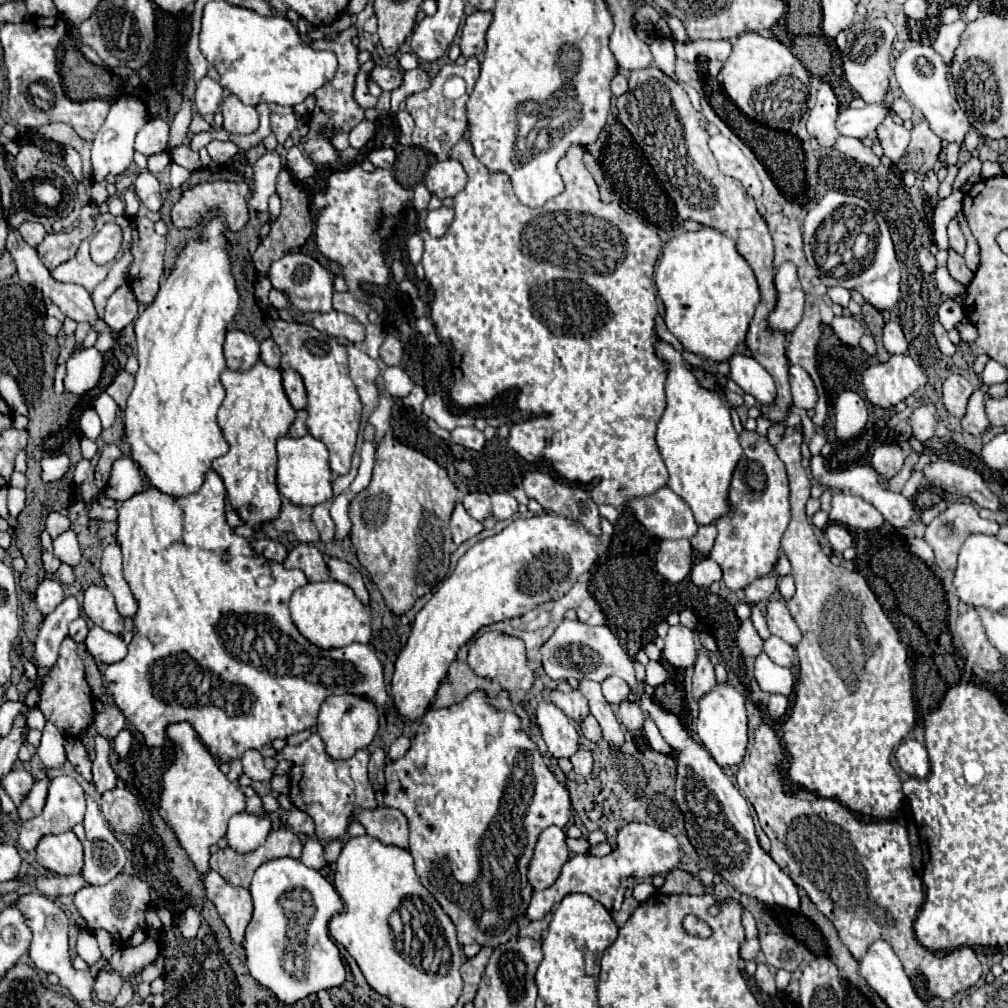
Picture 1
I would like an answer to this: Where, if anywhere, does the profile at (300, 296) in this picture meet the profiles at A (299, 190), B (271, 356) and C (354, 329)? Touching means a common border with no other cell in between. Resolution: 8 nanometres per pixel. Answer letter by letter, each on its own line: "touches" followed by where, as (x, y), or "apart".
A: touches (274, 262)
B: apart
C: touches (321, 312)

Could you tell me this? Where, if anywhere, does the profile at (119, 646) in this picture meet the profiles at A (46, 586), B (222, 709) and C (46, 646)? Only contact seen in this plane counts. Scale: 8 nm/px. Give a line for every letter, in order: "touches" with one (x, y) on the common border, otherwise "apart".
A: apart
B: touches (121, 659)
C: apart

